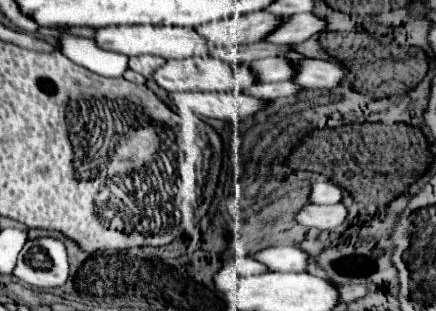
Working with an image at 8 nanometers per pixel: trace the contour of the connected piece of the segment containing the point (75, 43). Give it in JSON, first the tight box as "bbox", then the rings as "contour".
{"bbox":[60,35,128,77],"contour":[[[62,35],[60,49],[68,59],[102,77],[122,77],[122,73],[128,69],[128,57],[122,53],[104,51],[96,47],[92,39]]]}

